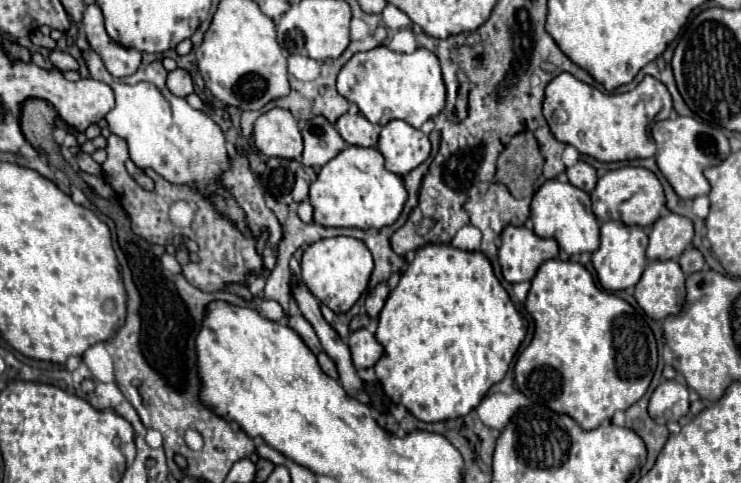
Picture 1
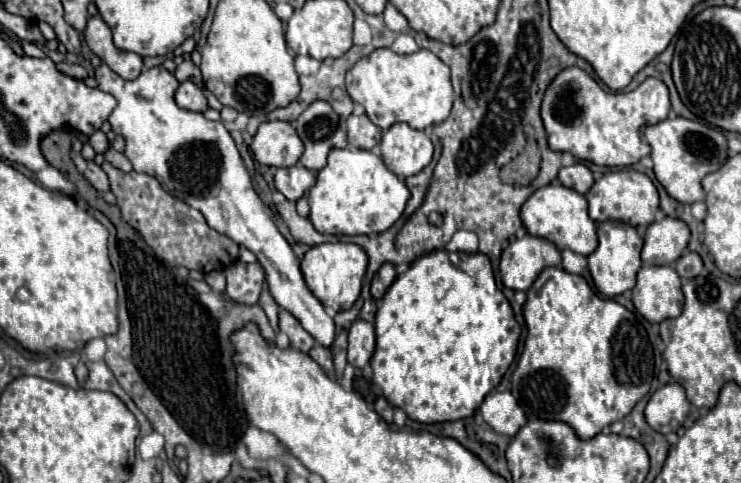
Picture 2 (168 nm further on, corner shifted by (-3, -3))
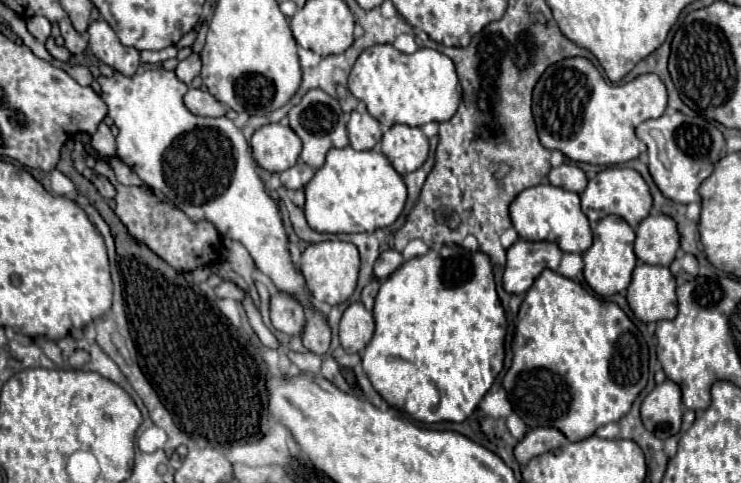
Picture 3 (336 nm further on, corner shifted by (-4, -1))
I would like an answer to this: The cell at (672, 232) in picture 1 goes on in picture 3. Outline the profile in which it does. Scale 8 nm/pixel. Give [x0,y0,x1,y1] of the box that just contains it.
[635,215,679,267]

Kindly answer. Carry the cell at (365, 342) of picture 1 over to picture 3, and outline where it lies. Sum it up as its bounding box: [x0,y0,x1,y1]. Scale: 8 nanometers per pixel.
[339,301,375,353]

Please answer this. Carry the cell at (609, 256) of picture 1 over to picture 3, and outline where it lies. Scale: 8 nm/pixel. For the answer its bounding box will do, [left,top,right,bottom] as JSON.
[583,215,637,297]

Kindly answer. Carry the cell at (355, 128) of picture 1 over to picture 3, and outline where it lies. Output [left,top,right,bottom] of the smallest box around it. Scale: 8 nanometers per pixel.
[347,113,381,151]

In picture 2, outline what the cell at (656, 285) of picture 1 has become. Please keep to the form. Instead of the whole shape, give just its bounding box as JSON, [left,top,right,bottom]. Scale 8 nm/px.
[632,265,684,323]

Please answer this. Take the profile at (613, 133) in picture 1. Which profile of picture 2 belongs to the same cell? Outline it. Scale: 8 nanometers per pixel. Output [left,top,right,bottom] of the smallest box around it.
[542,67,670,167]

